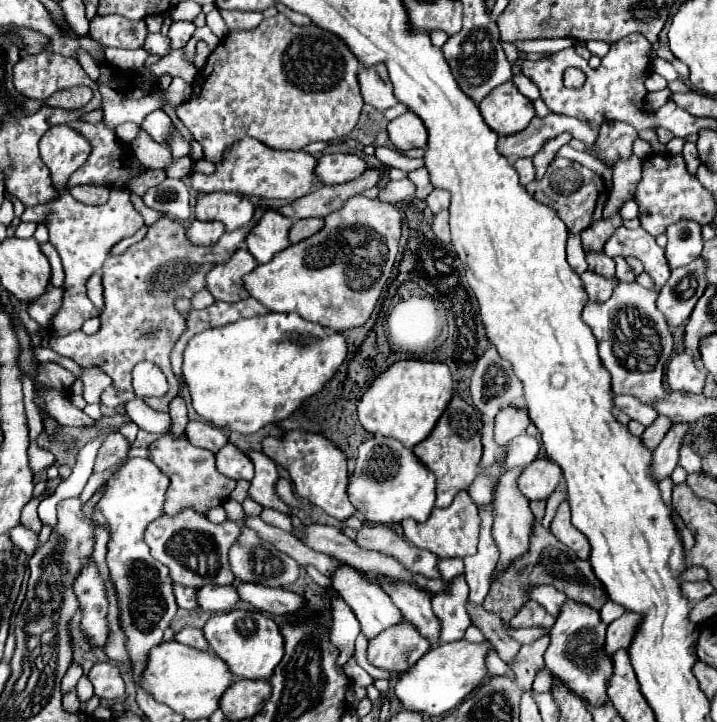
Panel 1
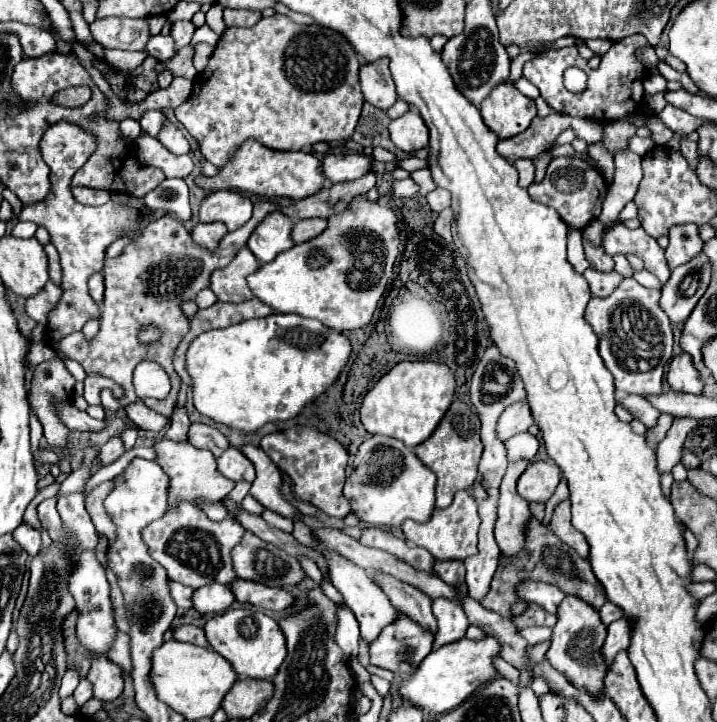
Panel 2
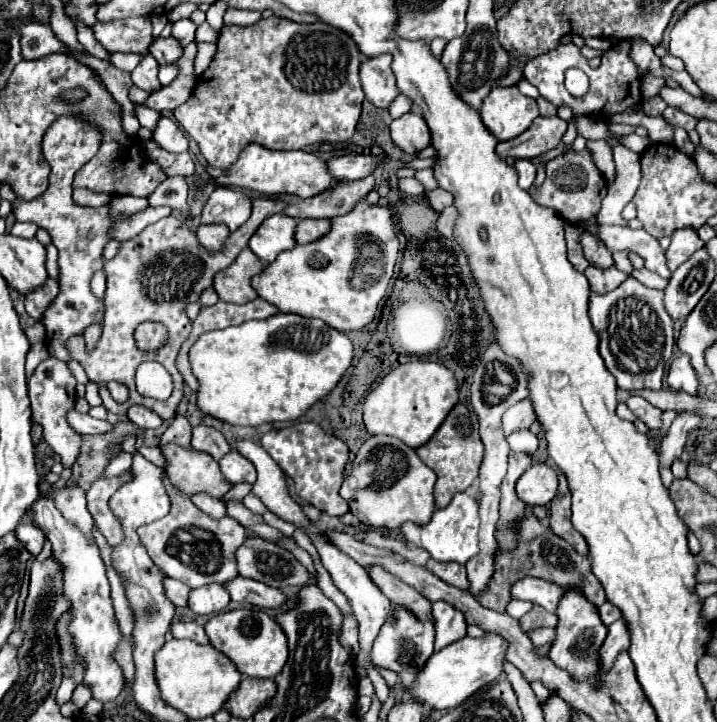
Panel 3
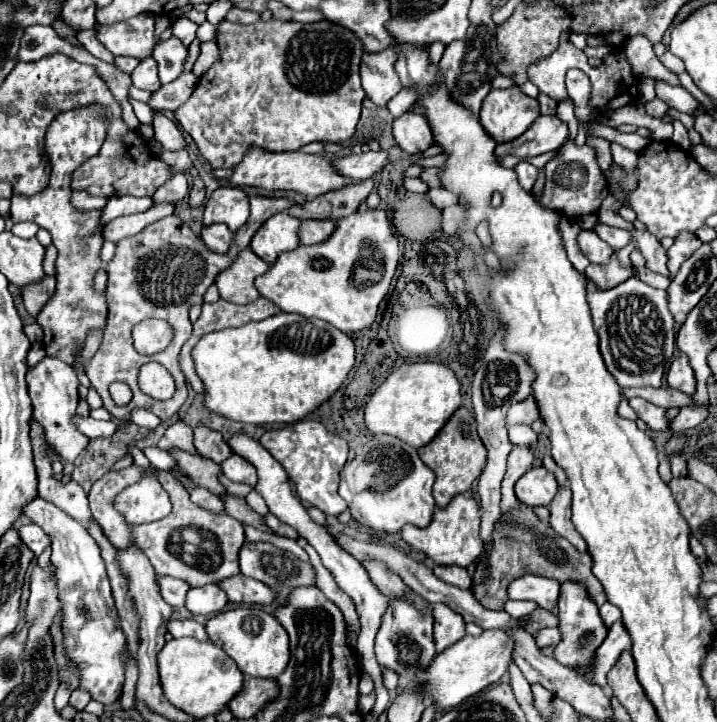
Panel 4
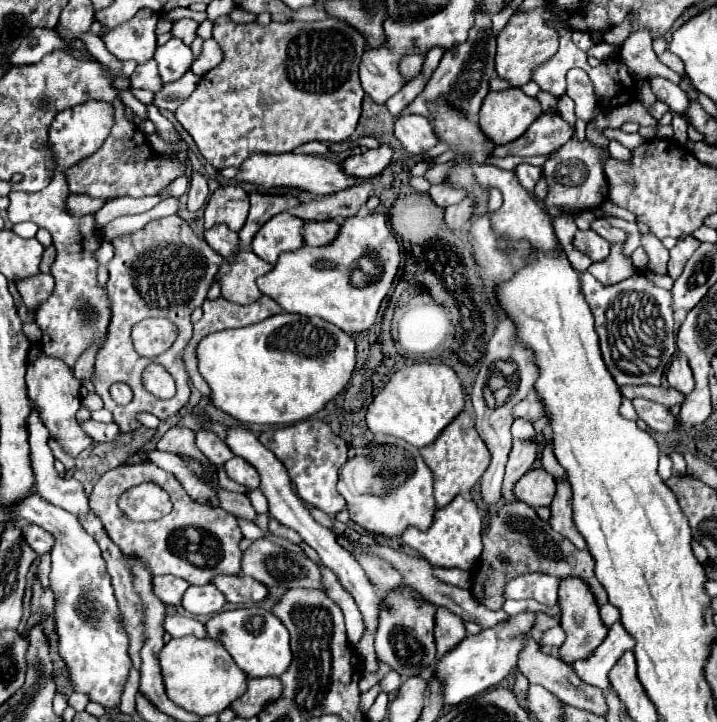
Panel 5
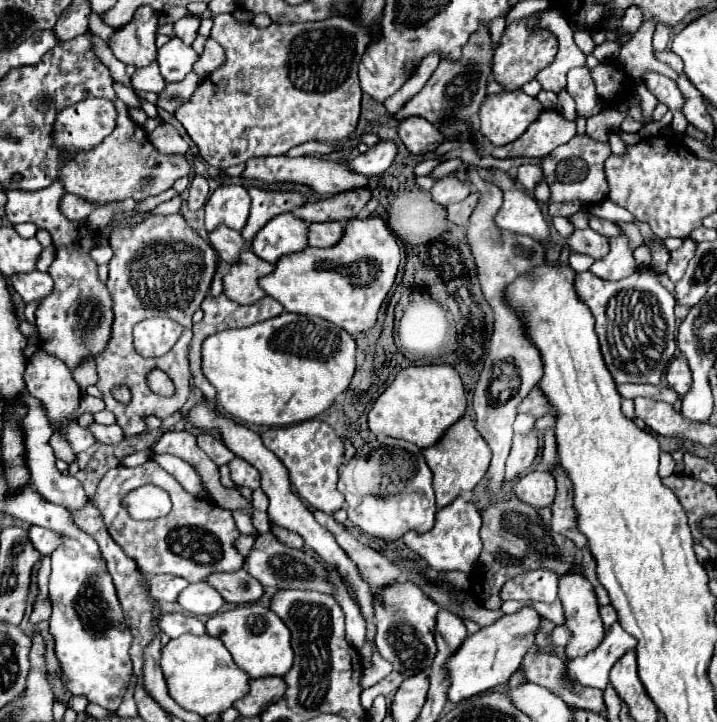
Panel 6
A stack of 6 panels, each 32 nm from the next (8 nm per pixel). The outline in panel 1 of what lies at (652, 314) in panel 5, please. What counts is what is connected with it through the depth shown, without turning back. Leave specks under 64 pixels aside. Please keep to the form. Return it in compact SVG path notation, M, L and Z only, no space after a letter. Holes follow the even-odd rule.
M620 282L606 302L588 302L582 314L584 322L592 328L598 340L598 354L602 358L602 364L612 374L614 394L630 394L646 404L652 404L654 400L664 396L664 384L662 384L664 364L672 354L672 332L668 328L668 322L664 320L664 314L656 308L656 296L658 296L656 290L648 290L638 282Z

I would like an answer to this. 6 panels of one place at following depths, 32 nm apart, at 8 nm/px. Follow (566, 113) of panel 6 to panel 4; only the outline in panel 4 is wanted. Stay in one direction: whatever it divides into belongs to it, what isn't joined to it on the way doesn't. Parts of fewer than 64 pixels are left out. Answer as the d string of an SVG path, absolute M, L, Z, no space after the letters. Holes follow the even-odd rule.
M562 100L558 104L558 118L564 122L570 122L570 140L576 138L576 130L578 130L578 118L574 116L574 104L570 100Z

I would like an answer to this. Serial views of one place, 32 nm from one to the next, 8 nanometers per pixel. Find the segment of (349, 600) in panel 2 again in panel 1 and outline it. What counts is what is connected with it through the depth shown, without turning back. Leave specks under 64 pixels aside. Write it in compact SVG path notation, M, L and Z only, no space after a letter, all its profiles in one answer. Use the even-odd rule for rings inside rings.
M338 562L336 570L332 572L332 586L338 590L338 594L344 598L344 602L352 608L352 612L356 614L358 622L360 622L360 628L362 628L362 634L372 640L376 638L384 628L388 626L394 626L402 620L402 614L400 610L392 604L390 596L378 586L378 584L372 584L372 580L364 580L364 574L366 572L360 572L358 568L352 568L350 564L346 562Z

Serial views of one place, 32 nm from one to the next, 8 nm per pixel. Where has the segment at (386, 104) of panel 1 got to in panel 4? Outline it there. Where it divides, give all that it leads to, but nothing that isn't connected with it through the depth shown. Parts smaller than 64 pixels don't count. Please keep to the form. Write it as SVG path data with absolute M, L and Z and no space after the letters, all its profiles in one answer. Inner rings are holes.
M384 50L376 54L364 54L360 62L360 78L366 96L378 104L386 106L386 102L400 92L400 80L394 70L396 50Z

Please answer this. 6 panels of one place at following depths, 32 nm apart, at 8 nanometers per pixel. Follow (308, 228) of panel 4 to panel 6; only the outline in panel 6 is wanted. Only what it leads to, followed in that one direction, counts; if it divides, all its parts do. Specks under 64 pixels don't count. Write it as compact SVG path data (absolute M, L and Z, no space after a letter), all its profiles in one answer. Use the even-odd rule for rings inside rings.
M324 222L324 224L310 224L310 246L330 248L338 244L340 236L344 236L346 224L340 222Z

